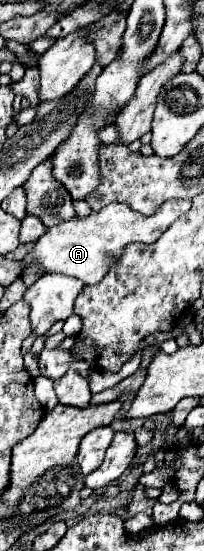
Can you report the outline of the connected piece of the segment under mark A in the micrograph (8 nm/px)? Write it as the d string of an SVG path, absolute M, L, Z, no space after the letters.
M167 200L157 208L153 216L141 216L127 204L113 202L99 212L93 212L87 218L75 216L73 220L67 220L49 228L47 234L35 242L35 250L23 262L27 266L31 266L33 262L39 262L47 274L59 272L59 274L79 278L85 284L97 284L109 272L111 262L113 260L117 262L121 258L123 248L127 244L131 242L153 244L181 214L183 212L177 212L177 200Z

